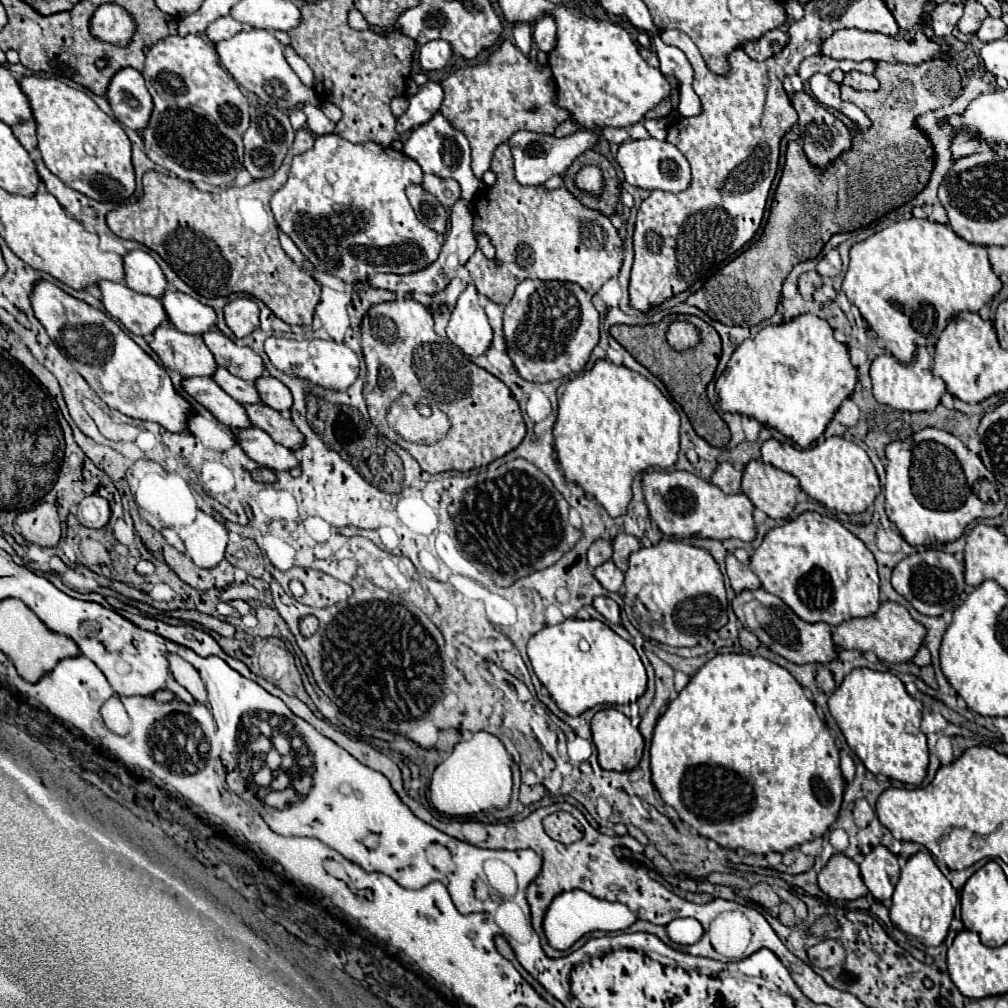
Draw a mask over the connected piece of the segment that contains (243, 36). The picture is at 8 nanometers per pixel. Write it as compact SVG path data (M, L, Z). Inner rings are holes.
M244 29L238 35L218 41L216 51L220 55L222 65L232 73L232 77L248 91L256 93L262 101L284 107L284 109L294 109L302 103L312 103L320 105L320 99L316 99L316 91L302 85L298 75L290 69L280 41L266 29Z

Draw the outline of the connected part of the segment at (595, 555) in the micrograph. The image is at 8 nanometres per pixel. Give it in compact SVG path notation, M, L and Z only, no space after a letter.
M596 539L588 549L588 563L590 567L598 567L612 557L612 545L606 539Z

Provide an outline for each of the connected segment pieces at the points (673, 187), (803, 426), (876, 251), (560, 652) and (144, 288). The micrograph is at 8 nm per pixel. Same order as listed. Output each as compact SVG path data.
M654 137L640 139L640 141L626 141L620 145L616 159L624 171L626 181L640 189L648 189L648 191L662 189L670 193L680 193L692 181L688 159L678 151L678 147L674 147L668 141L658 141Z
M812 313L794 317L788 323L766 325L754 339L746 339L730 357L728 367L716 381L722 411L754 417L762 425L778 429L800 447L810 447L826 429L840 403L852 395L858 371L850 363L850 353L844 343L834 339L834 331L826 319Z
M906 219L892 223L890 227L874 233L866 241L856 243L850 249L850 265L842 291L850 303L854 303L872 331L884 341L890 351L902 363L908 363L920 345L936 341L950 319L962 311L978 311L1002 289L1000 277L992 271L986 247L974 245L958 237L950 225L934 223L928 219Z
M566 619L552 627L546 625L530 637L528 657L534 673L550 691L556 705L572 717L602 703L632 704L646 691L646 669L634 645L596 619Z
M134 249L124 255L124 271L126 271L126 277L124 277L126 285L136 293L162 297L162 291L166 291L168 281L160 265L150 253L142 249Z

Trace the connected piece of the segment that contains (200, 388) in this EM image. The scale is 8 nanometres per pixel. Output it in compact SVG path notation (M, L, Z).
M212 377L184 379L184 391L202 403L226 427L252 427L250 419L246 419L244 405L226 395L226 391L222 391Z

